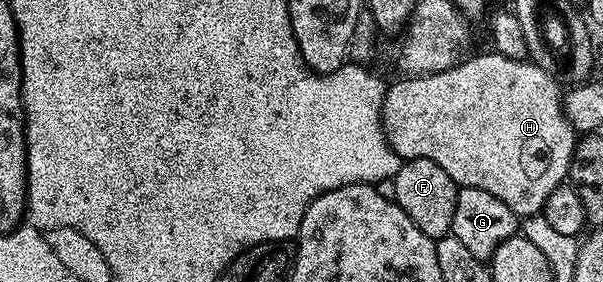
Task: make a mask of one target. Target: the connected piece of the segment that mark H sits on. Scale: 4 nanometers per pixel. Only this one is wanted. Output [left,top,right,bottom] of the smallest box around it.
[383,51,577,219]

